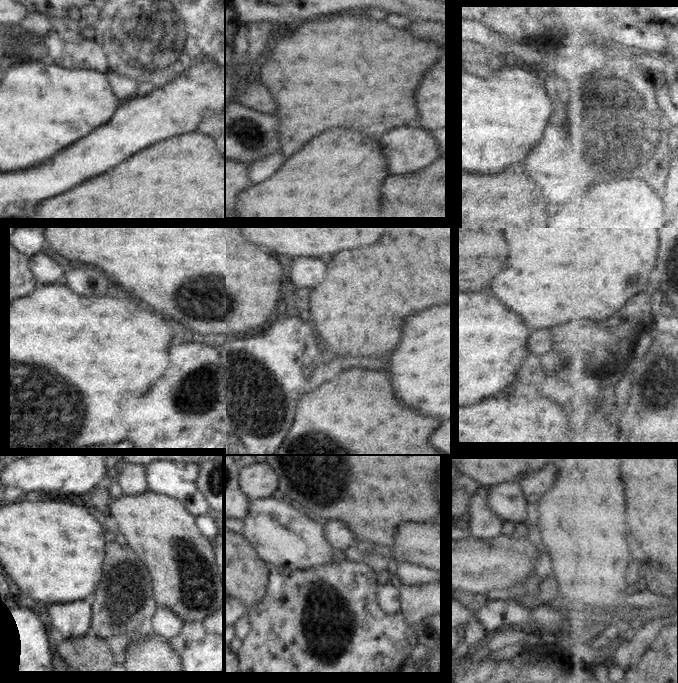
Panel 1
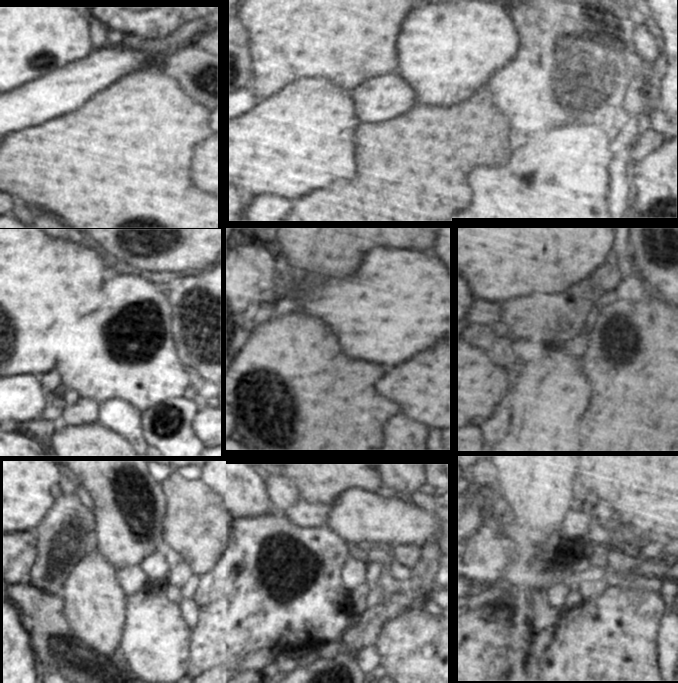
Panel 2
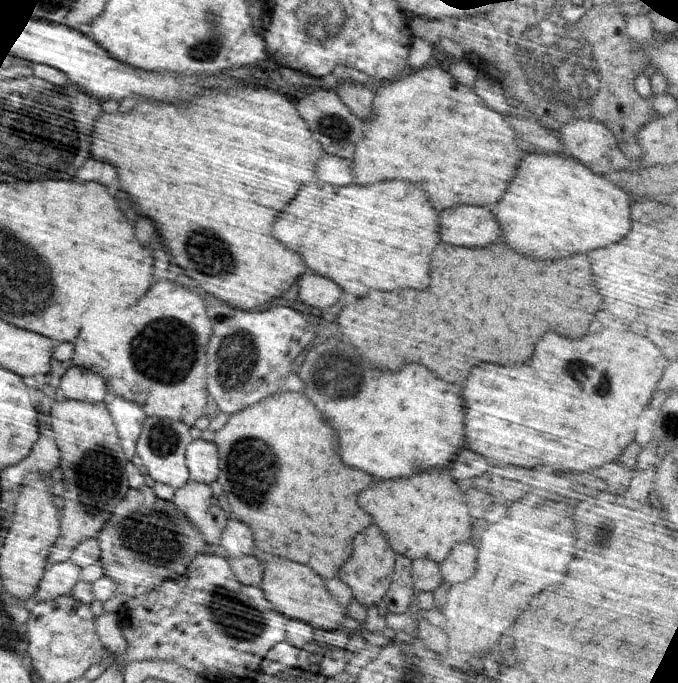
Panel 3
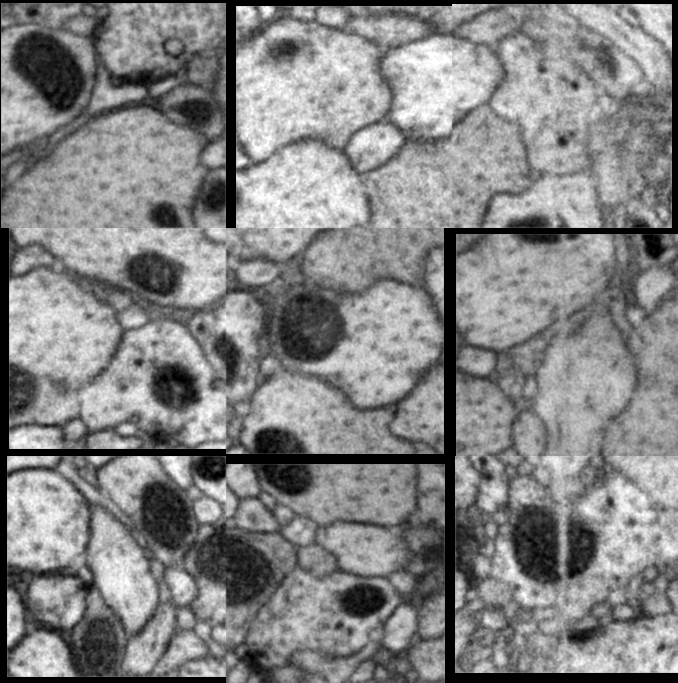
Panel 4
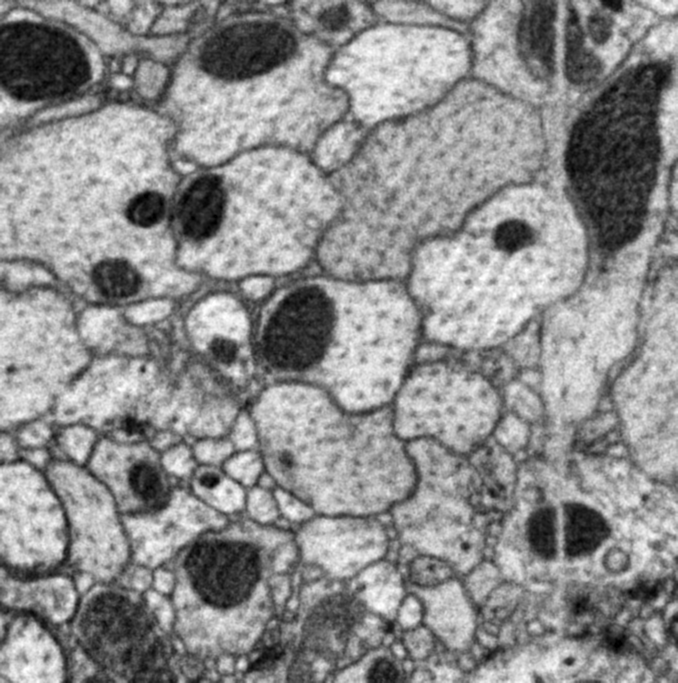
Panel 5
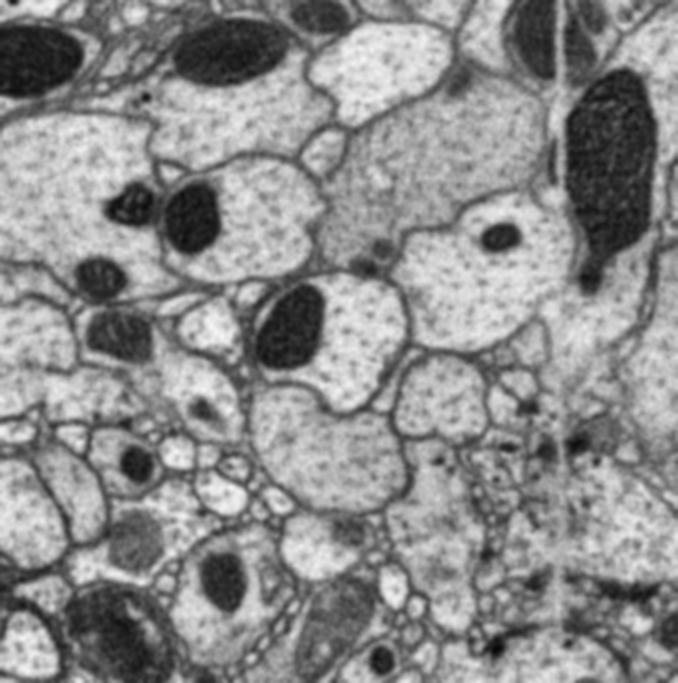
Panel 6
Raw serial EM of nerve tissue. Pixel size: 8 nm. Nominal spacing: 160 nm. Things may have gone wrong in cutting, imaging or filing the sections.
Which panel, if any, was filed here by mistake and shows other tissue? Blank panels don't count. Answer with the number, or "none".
none

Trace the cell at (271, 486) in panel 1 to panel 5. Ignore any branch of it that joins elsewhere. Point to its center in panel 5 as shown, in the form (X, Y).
(245, 467)

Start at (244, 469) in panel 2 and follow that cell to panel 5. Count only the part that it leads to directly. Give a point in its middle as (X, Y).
(260, 506)

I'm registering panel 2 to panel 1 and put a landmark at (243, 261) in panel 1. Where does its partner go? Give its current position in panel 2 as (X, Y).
(207, 203)

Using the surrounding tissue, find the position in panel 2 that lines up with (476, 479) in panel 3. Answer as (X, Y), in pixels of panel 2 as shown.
(479, 326)

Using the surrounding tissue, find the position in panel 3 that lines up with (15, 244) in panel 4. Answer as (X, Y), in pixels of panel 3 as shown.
(87, 155)

